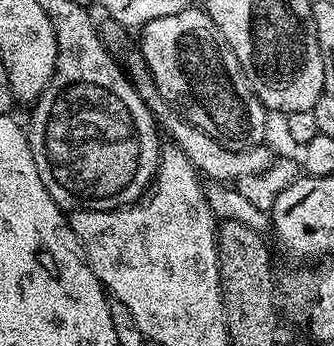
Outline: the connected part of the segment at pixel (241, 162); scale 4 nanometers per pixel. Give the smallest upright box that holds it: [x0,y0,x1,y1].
[125,48,276,184]

